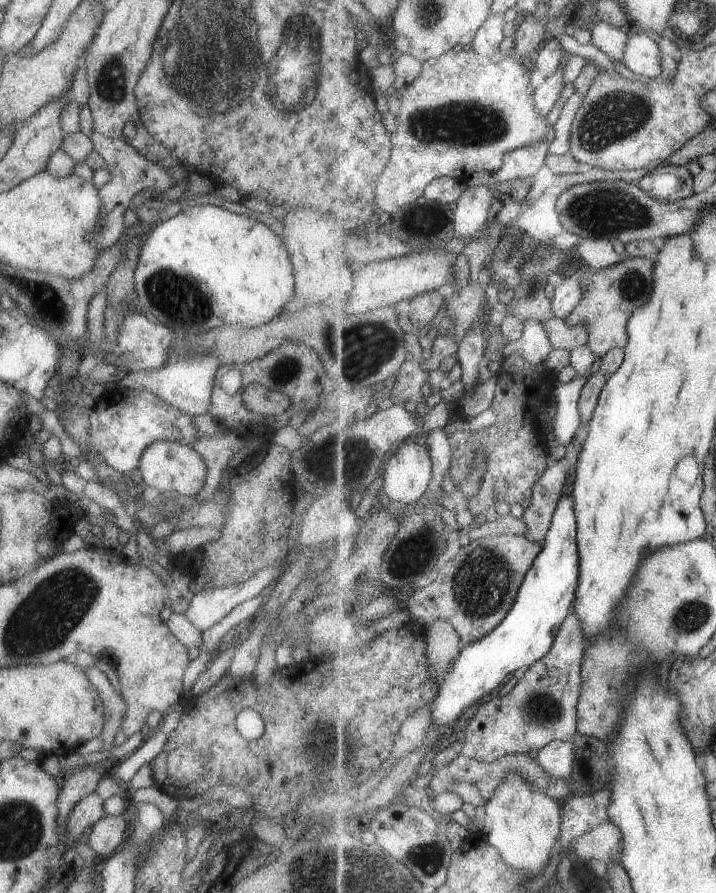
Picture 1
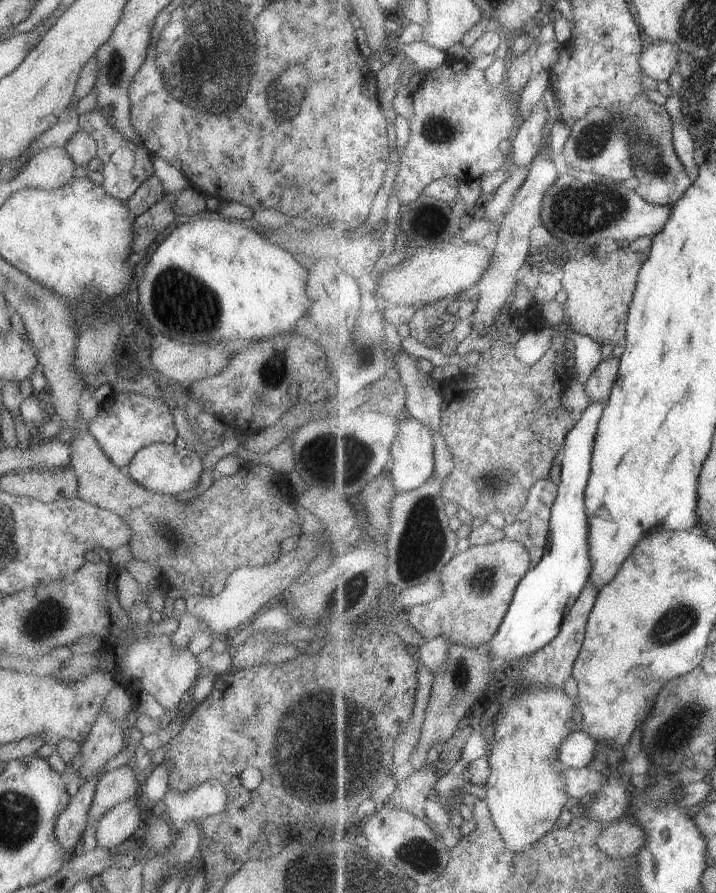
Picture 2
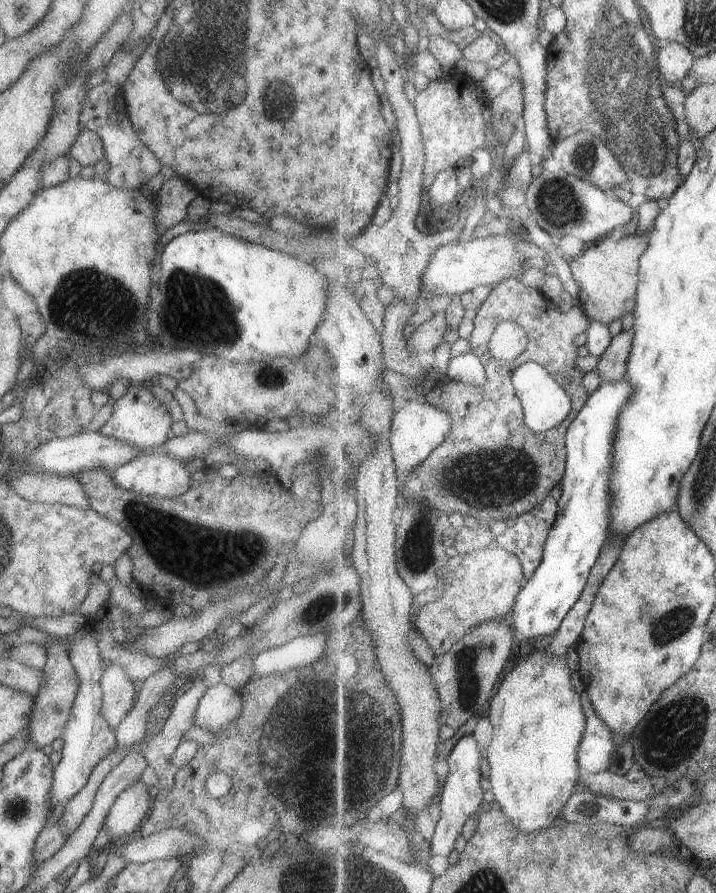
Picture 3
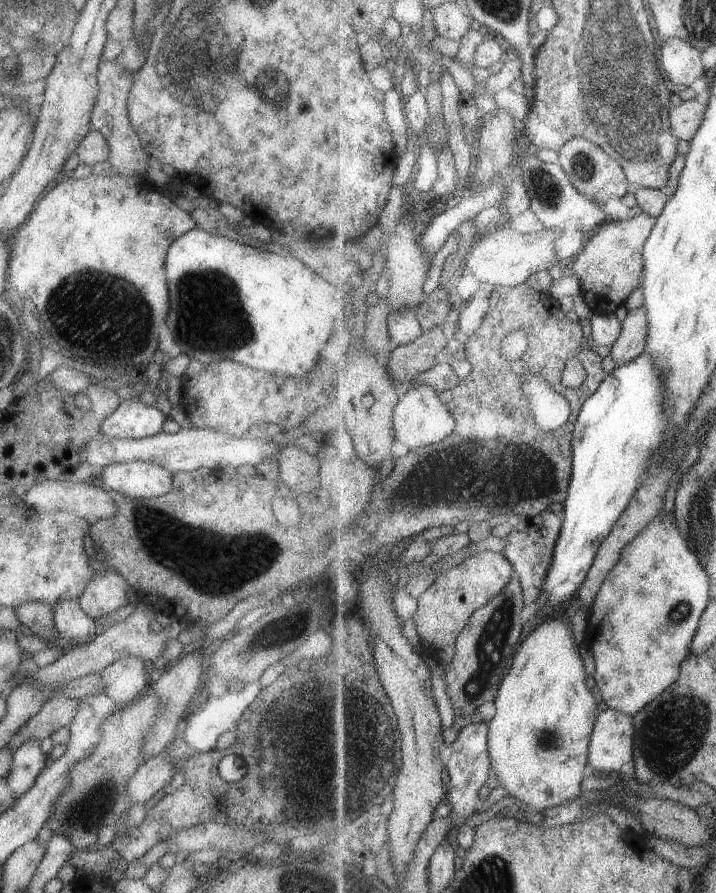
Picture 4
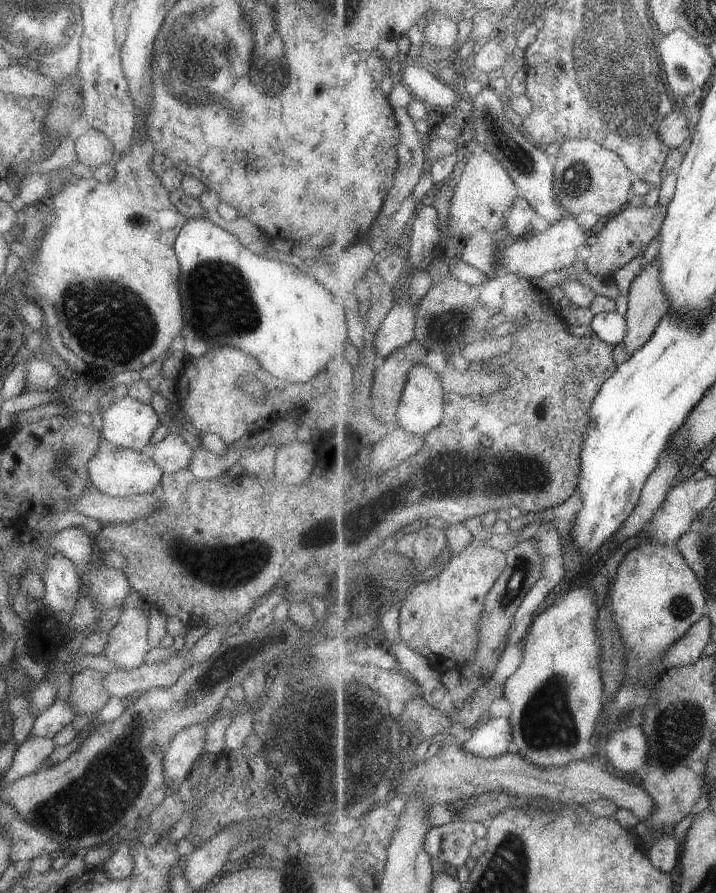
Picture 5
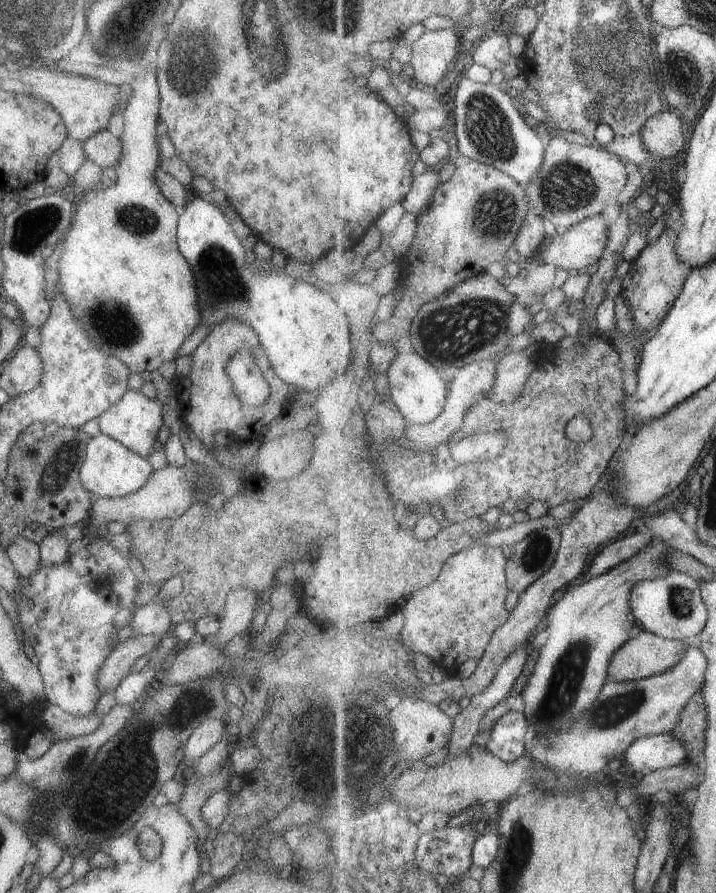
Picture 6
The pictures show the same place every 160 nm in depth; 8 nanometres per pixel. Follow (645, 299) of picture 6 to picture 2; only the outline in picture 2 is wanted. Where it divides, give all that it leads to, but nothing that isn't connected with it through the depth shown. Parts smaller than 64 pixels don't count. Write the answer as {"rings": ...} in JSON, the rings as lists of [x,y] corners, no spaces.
{"rings":[[[608,356],[586,380],[585,390],[589,396],[589,403],[607,403],[612,395],[612,388],[620,371],[620,358]]]}

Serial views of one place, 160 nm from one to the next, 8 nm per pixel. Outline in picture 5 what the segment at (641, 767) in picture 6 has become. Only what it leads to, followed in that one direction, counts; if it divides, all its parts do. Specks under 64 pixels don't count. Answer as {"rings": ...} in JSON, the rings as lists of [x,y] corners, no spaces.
{"rings":[[[641,726],[616,729],[608,738],[603,753],[607,765],[623,772],[634,772],[635,768],[648,763],[648,740]]]}

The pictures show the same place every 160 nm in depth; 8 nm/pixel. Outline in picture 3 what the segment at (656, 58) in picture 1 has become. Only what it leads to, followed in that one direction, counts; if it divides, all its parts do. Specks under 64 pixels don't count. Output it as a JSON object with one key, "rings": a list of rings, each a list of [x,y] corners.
{"rings":[[[677,41],[662,43],[658,52],[658,63],[665,81],[678,85],[685,76],[690,75],[696,56]]]}

